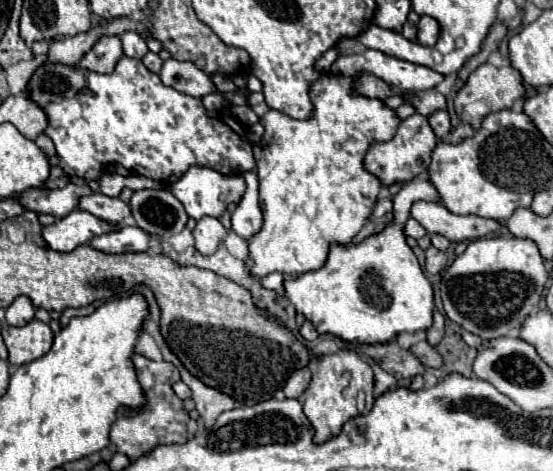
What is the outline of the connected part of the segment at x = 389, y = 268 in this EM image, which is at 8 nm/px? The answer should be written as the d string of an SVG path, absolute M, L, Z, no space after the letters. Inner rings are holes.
M415 178L401 186L395 194L395 220L375 236L369 236L355 246L333 244L325 266L317 272L307 272L297 278L285 280L285 296L313 322L319 334L331 332L333 336L359 342L359 344L385 344L395 340L401 332L425 332L433 324L433 286L421 270L413 250L405 242L403 224L407 222L407 208L415 200L439 200L439 194L429 178Z

